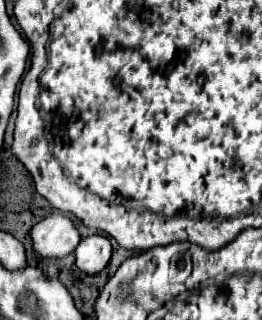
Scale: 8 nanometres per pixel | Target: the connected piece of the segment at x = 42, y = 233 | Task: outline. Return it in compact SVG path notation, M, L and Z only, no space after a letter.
M52 214L32 226L30 240L38 258L64 258L76 250L80 234L68 216Z

